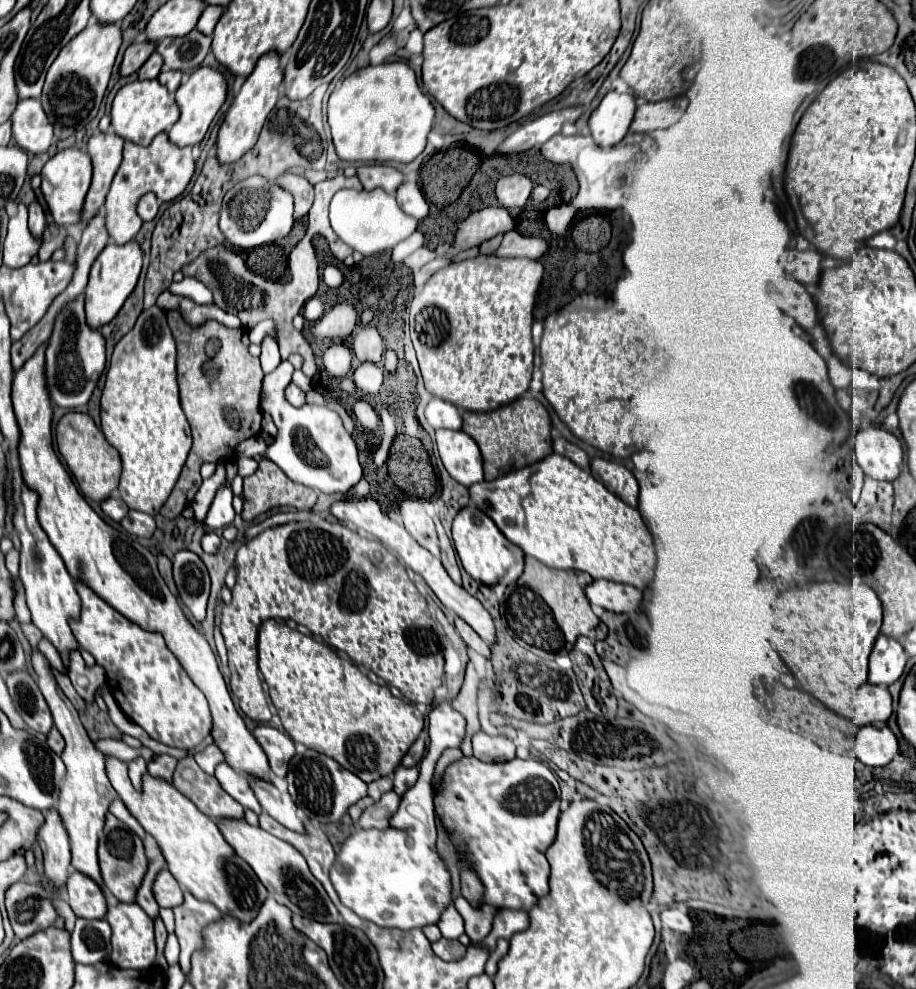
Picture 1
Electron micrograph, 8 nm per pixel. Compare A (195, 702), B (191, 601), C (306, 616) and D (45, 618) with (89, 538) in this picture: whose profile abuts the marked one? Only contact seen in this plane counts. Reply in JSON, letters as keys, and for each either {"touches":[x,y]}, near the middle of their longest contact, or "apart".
{"A":{"touches":[165,644]},"B":{"touches":[181,604]},"C":{"touches":[233,698]},"D":{"touches":[42,528]}}

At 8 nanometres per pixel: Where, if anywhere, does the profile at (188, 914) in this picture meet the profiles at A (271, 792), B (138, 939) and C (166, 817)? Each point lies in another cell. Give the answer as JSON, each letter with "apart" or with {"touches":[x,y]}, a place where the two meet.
{"A":"apart","B":"apart","C":{"touches":[204,900]}}

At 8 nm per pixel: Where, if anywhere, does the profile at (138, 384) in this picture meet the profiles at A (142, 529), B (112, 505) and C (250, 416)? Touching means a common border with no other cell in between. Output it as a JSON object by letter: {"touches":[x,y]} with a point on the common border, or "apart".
{"A":{"touches":[141,512]},"B":{"touches":[122,500]},"C":{"touches":[181,408]}}

